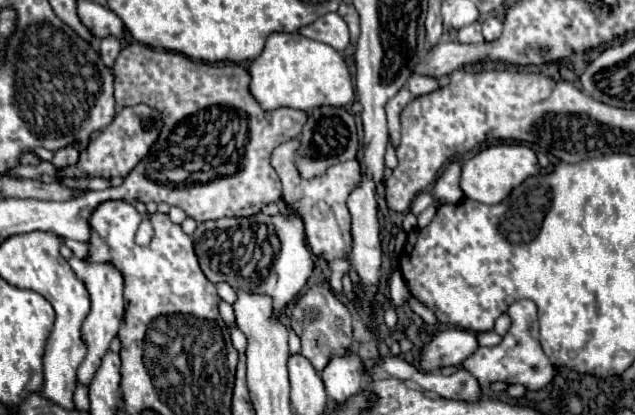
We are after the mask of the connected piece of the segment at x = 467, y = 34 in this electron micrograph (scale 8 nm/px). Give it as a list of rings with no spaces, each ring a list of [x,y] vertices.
[[[473,22],[465,28],[461,28],[457,32],[457,40],[459,42],[467,42],[467,44],[477,44],[477,42],[483,42],[483,34],[481,34],[481,24],[479,22]]]

